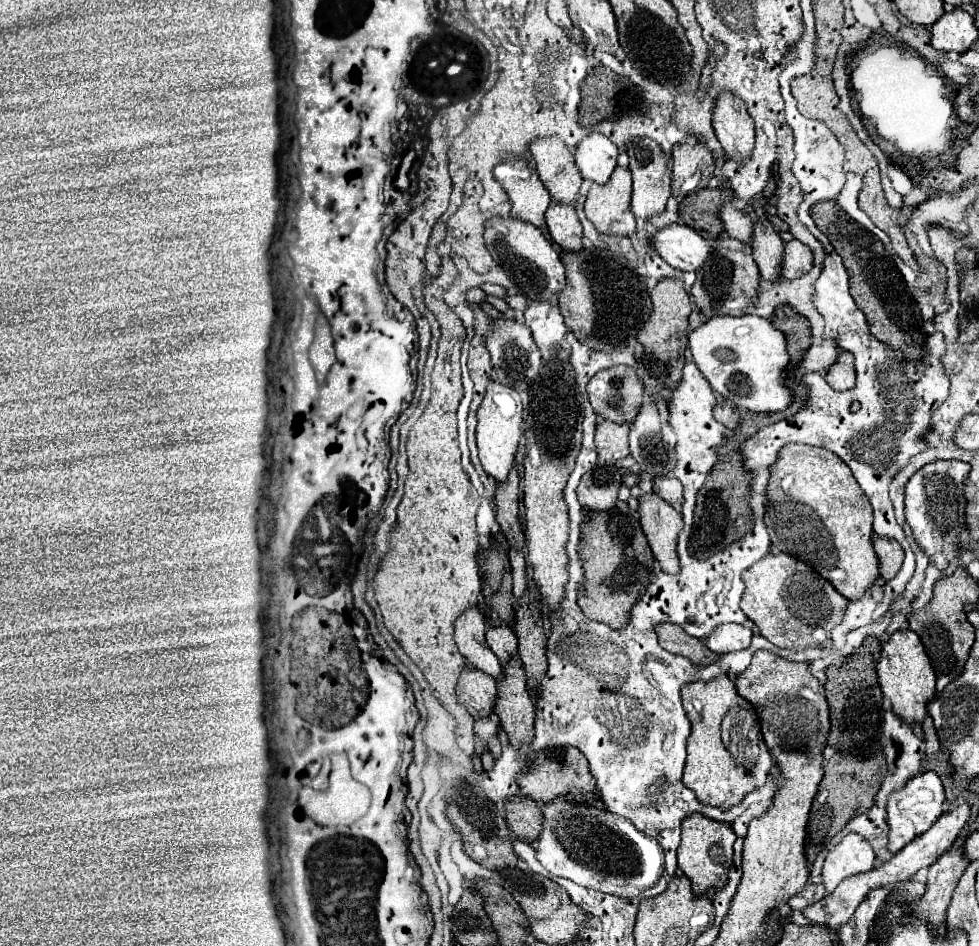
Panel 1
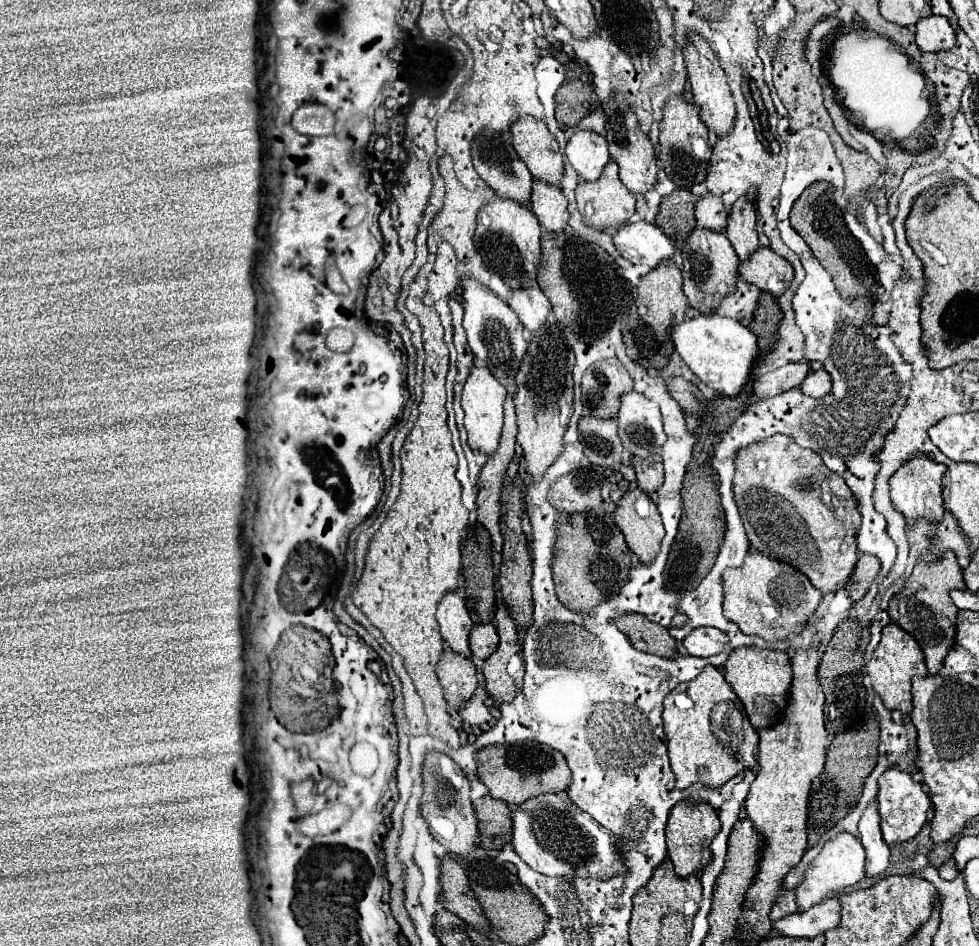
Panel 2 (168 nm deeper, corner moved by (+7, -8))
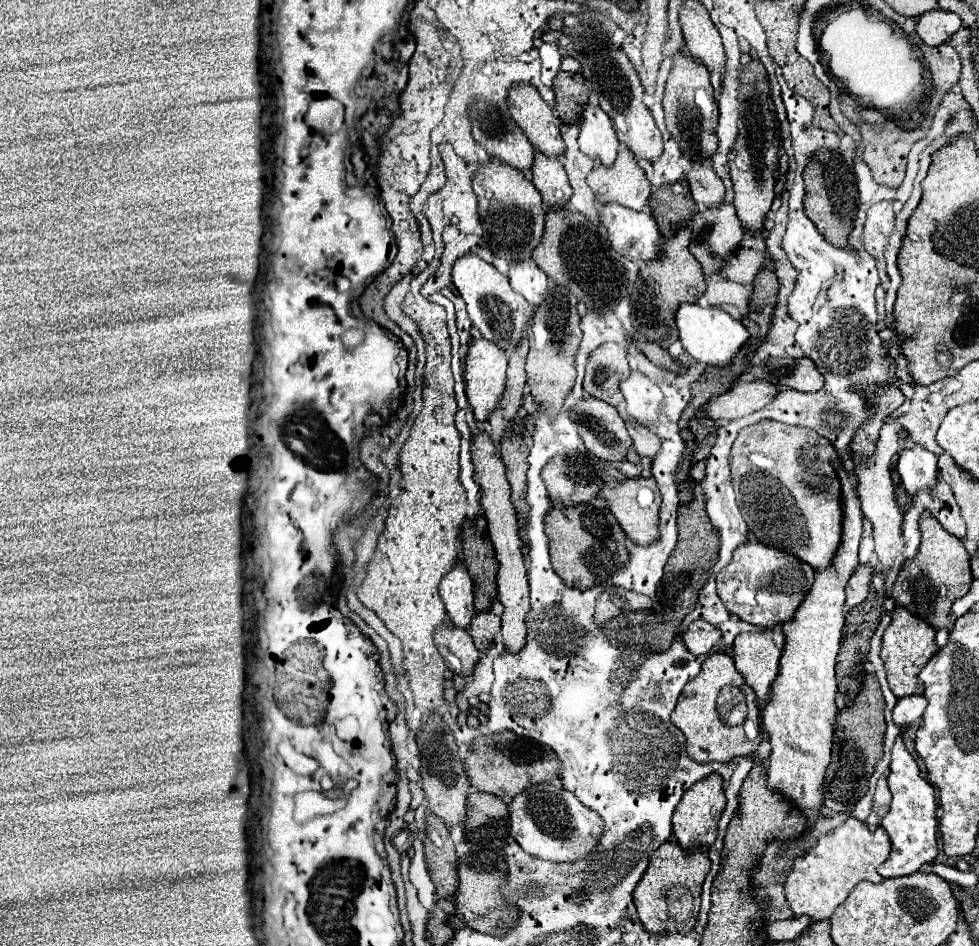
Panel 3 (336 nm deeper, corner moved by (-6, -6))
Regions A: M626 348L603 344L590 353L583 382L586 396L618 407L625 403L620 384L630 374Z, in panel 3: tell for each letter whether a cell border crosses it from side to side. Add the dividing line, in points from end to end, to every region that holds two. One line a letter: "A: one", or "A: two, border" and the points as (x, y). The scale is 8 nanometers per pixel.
A: one

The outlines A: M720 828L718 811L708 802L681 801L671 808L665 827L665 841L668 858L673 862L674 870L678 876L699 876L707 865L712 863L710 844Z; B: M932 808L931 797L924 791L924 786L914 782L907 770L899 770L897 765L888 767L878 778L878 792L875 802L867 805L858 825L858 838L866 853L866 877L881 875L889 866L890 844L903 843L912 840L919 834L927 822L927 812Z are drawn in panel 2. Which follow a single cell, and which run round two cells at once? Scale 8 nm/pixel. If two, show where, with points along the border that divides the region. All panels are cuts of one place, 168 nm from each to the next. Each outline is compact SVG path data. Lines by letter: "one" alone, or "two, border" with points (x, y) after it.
A: one
B: two, border (875, 802), (880, 818), (881, 835), (889, 845)

